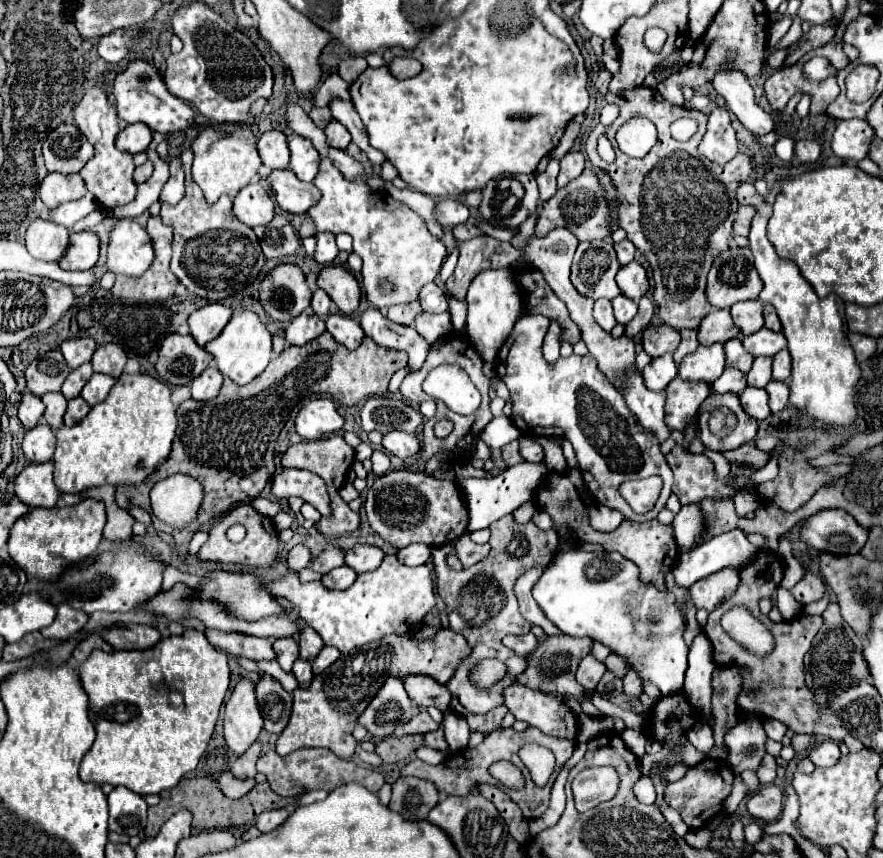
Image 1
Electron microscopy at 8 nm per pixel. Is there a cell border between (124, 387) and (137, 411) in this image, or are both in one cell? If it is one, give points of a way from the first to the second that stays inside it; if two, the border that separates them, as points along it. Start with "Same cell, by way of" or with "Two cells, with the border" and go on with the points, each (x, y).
Same cell, by way of (131, 399)

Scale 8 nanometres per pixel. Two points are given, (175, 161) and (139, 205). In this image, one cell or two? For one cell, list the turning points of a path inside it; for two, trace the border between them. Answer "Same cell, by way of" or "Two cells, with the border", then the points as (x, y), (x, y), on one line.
Two cells, with the border (159, 200), (161, 192), (163, 191), (163, 186), (165, 186), (170, 176), (170, 168), (168, 162)

